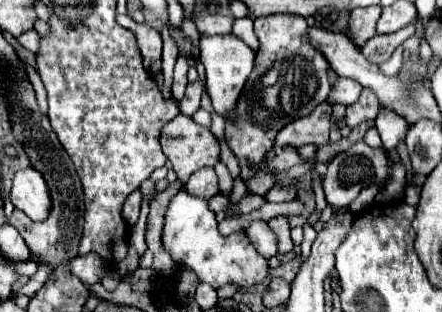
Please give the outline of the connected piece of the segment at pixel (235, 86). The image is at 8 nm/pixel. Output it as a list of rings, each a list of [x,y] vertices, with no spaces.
[[[233,34],[229,36],[201,36],[201,62],[207,72],[207,94],[211,98],[213,112],[227,120],[235,120],[233,108],[237,106],[237,100],[241,96],[241,90],[253,70],[255,52],[249,50],[249,46],[241,40],[237,40]]]

